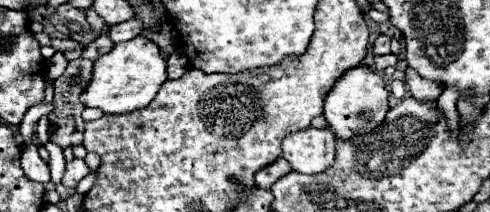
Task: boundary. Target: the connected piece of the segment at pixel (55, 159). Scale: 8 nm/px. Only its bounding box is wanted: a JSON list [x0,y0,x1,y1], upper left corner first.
[44,143,66,185]

